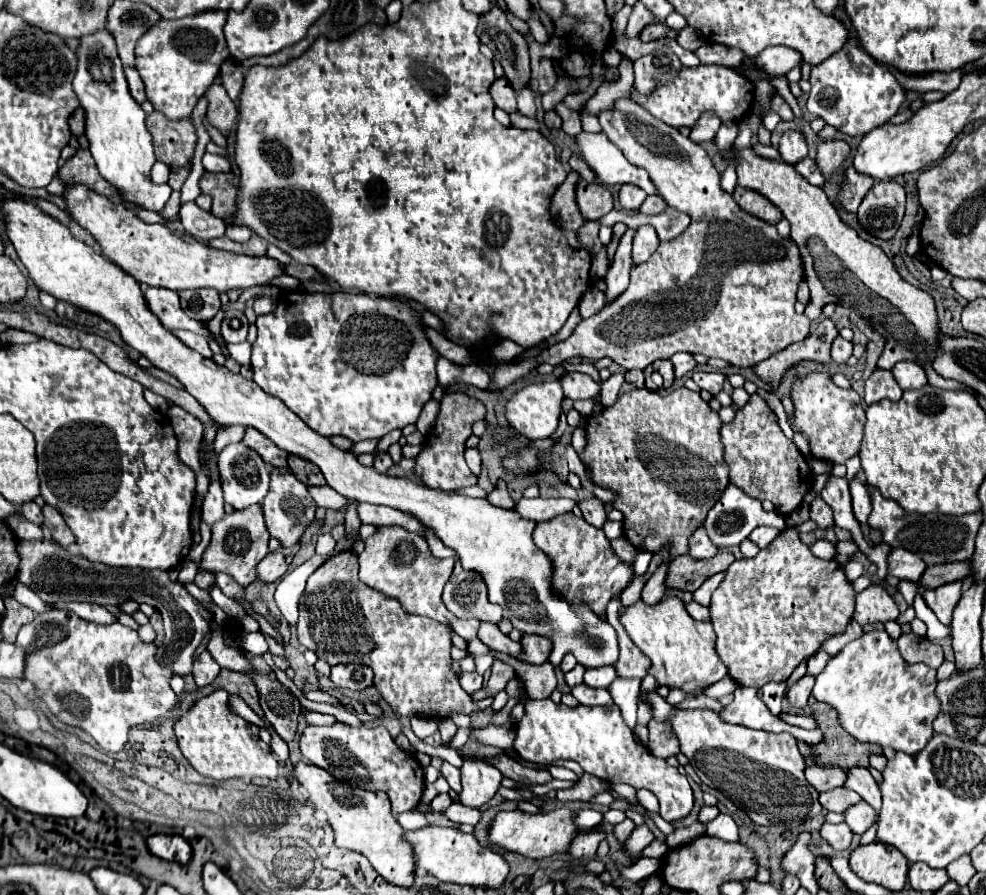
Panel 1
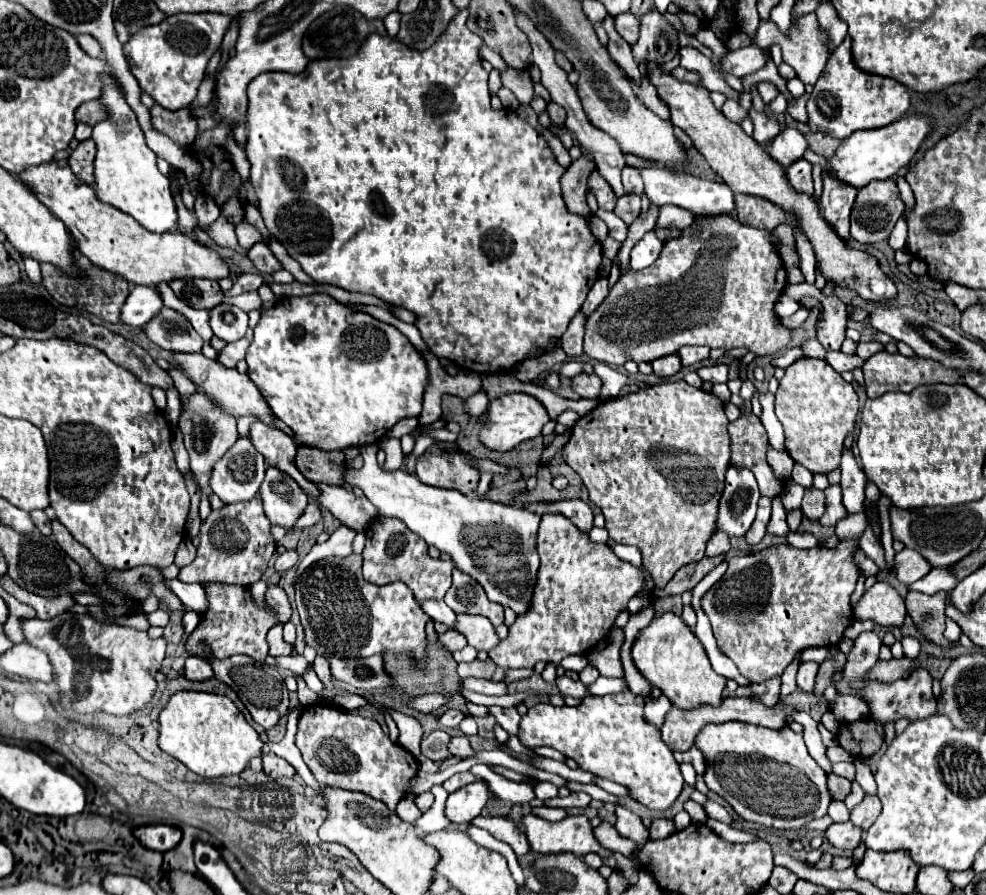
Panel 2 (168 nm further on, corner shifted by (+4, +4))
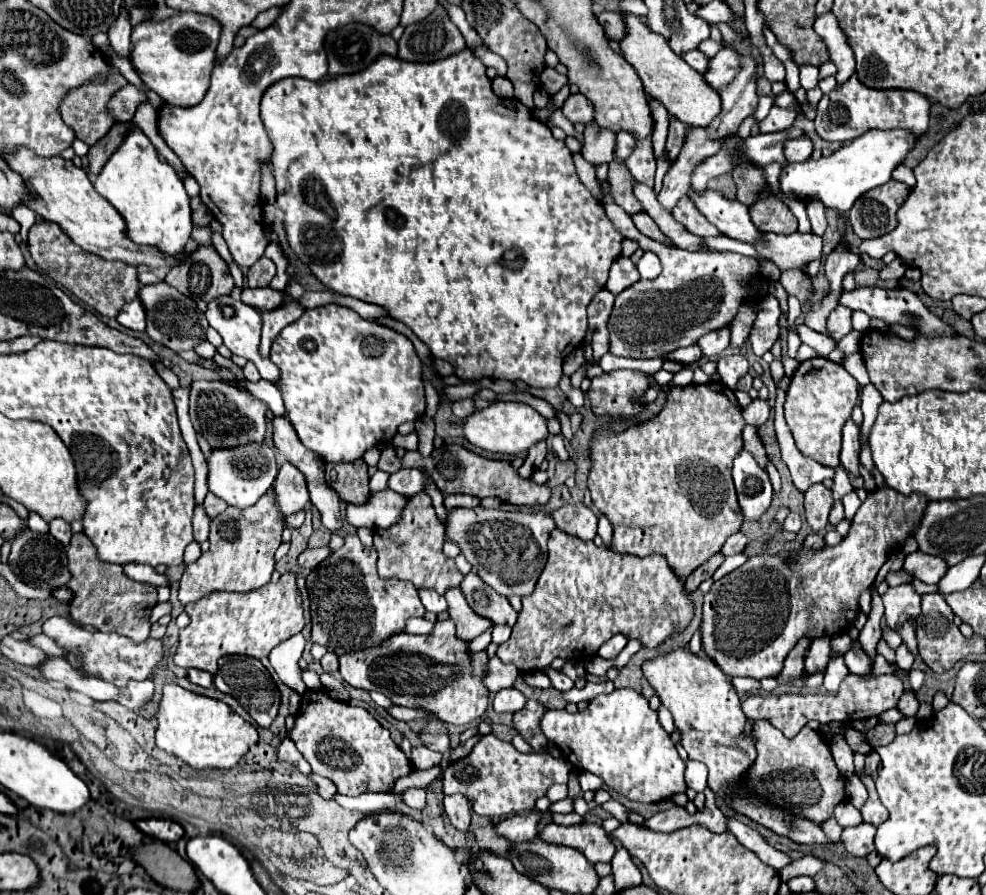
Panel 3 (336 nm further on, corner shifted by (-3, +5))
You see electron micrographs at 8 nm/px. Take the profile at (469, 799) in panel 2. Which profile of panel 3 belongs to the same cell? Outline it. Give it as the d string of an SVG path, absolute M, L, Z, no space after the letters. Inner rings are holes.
M459 793L457 795L447 795L443 799L443 807L445 807L445 813L451 819L455 829L459 829L459 831L469 829L473 811L471 811L471 803L463 795L459 795Z

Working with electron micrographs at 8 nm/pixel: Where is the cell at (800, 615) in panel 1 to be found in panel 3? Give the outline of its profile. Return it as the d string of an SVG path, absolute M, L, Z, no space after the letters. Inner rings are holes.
M879 487L861 503L847 537L839 545L825 547L821 551L801 547L797 551L797 565L787 565L787 561L779 555L753 555L745 565L715 581L703 603L701 643L705 655L723 669L727 677L777 677L787 653L803 635L811 631L813 637L847 633L859 613L859 595L873 585L883 563L893 553L901 551L905 539L915 533L919 515L923 515L923 507L927 507L927 503L929 499L923 499L923 495L901 495L891 487Z

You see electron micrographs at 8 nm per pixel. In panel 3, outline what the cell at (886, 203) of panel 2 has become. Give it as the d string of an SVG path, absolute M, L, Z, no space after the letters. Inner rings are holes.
M887 181L883 187L875 187L871 191L867 191L867 195L861 195L855 201L855 207L849 211L849 225L853 229L853 233L859 239L873 239L873 237L881 237L889 231L893 231L897 227L897 209L905 203L909 195L909 187L901 181Z

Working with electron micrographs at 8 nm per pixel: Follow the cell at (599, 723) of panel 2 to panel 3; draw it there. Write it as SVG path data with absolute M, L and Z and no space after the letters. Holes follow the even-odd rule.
M615 689L609 695L599 695L595 697L585 711L577 713L567 713L567 711L557 711L551 709L543 715L541 719L541 729L547 739L551 739L559 749L563 759L567 759L575 769L579 771L589 771L597 777L603 779L603 783L641 803L657 803L665 797L671 797L675 793L685 793L687 785L683 781L683 771L685 763L681 761L675 743L671 741L671 735L665 733L665 729L659 725L657 713L649 707L647 699L641 693L635 693L633 689Z

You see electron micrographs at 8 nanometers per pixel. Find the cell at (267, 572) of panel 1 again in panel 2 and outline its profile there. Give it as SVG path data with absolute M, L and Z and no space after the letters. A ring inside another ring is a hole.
M286 550L284 554L280 554L280 556L276 558L274 568L276 568L276 572L284 572L284 570L296 566L296 564L298 564L298 554L296 554L294 550Z

